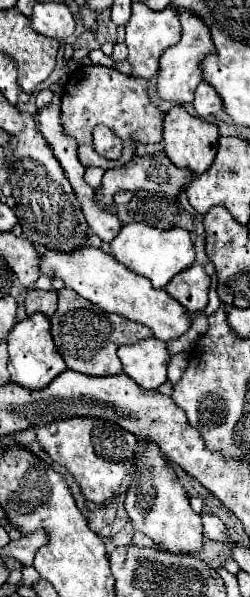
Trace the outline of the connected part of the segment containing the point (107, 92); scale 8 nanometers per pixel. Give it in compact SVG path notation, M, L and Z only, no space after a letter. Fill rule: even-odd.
M91 64L91 66L79 66L69 76L69 82L65 86L63 100L61 100L61 126L67 136L77 140L79 162L85 168L97 166L103 170L111 170L111 168L121 168L127 162L131 162L135 156L135 148L139 144L161 142L163 114L149 100L147 80L121 74L115 68ZM99 124L105 124L107 128L113 130L113 134L117 134L123 140L123 154L119 160L107 160L95 152L93 130Z

